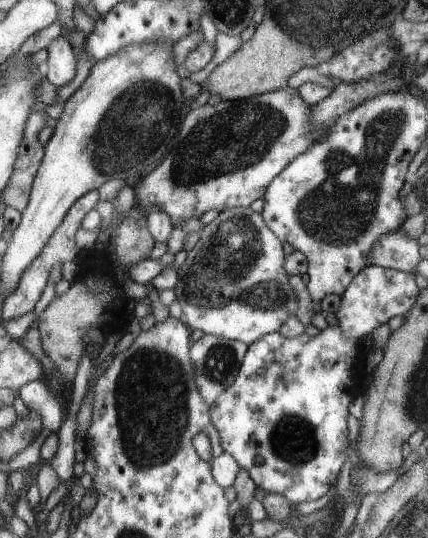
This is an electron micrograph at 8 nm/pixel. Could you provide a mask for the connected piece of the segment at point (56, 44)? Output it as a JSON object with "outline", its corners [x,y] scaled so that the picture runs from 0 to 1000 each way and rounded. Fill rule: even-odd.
{"outline":[[[140,63],[110,84],[107,138],[100,143],[129,162],[154,158],[175,138],[178,110],[159,74]]]}

